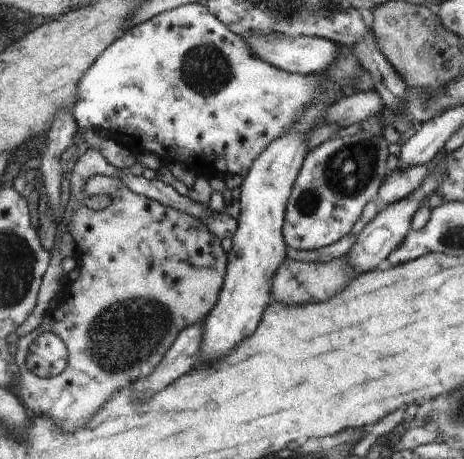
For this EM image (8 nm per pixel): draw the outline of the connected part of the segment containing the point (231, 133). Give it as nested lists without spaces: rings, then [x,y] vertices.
[[[203,2],[188,3],[172,10],[165,10],[146,22],[142,22],[138,26],[134,26],[127,30],[120,39],[116,39],[106,51],[96,60],[96,63],[84,72],[83,78],[79,83],[79,100],[77,105],[77,119],[83,128],[100,128],[100,130],[109,133],[109,136],[118,144],[133,150],[137,155],[153,154],[157,156],[164,165],[168,165],[171,161],[181,162],[191,169],[195,169],[197,173],[204,176],[245,176],[248,169],[260,152],[272,144],[276,138],[280,138],[282,134],[286,134],[286,130],[300,120],[300,114],[308,108],[314,106],[316,100],[320,100],[320,90],[322,84],[326,82],[326,74],[306,75],[298,74],[298,72],[286,72],[258,56],[252,54],[250,46],[246,44],[246,40],[241,36],[230,32],[224,24],[220,22],[211,12],[206,8]]]

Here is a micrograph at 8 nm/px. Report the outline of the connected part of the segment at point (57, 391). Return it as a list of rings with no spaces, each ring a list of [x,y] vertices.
[[[92,176],[92,178],[84,184],[83,188],[84,194],[88,197],[107,195],[111,200],[111,204],[102,210],[94,210],[86,207],[86,205],[82,205],[78,210],[72,212],[72,216],[70,216],[70,220],[68,220],[68,233],[70,233],[75,240],[75,246],[77,248],[76,269],[79,274],[74,281],[68,281],[68,287],[59,297],[58,306],[56,306],[56,308],[48,307],[46,316],[44,316],[44,320],[42,320],[40,326],[37,326],[32,332],[26,334],[26,336],[19,338],[16,353],[16,360],[20,360],[20,368],[26,368],[26,356],[29,344],[32,344],[38,335],[44,332],[52,332],[52,334],[58,335],[66,345],[67,367],[62,374],[50,378],[36,376],[35,373],[30,372],[30,370],[26,368],[24,372],[20,372],[20,384],[16,384],[16,388],[13,390],[29,413],[50,418],[62,432],[70,432],[70,434],[72,434],[74,430],[78,430],[80,426],[86,426],[88,420],[91,420],[92,416],[98,414],[100,408],[103,408],[108,403],[108,400],[111,400],[112,396],[116,395],[116,392],[119,392],[122,388],[126,388],[126,386],[130,386],[131,383],[140,383],[147,376],[150,376],[150,373],[154,372],[156,366],[164,360],[164,355],[168,352],[168,349],[184,328],[188,328],[190,324],[203,322],[215,305],[219,288],[223,286],[223,279],[225,278],[228,264],[228,255],[222,249],[220,238],[214,236],[201,220],[189,214],[178,212],[173,208],[162,206],[162,204],[155,200],[150,200],[148,197],[140,196],[132,192],[131,188],[126,188],[124,182],[120,182],[120,179],[107,176]]]

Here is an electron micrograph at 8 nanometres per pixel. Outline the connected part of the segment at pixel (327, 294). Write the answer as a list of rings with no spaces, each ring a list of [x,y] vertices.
[[[288,256],[278,266],[273,280],[273,295],[275,302],[284,306],[300,306],[300,304],[314,304],[332,298],[336,292],[346,288],[346,284],[355,278],[354,270],[348,266],[348,258],[336,258],[330,262],[308,263],[290,259]]]

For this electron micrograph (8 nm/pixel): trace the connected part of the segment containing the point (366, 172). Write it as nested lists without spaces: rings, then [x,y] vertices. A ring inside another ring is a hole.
[[[364,129],[307,151],[285,208],[285,245],[292,250],[318,250],[349,235],[364,206],[376,196],[390,172],[386,166],[388,155],[385,138]]]

